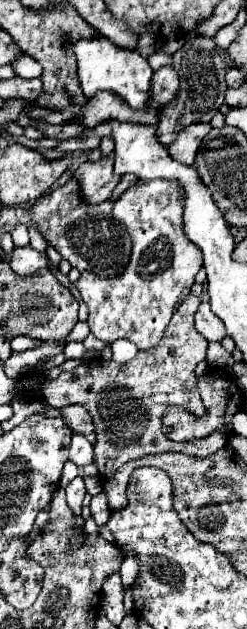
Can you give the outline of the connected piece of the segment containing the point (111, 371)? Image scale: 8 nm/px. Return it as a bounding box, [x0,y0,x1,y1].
[22,294,226,482]

